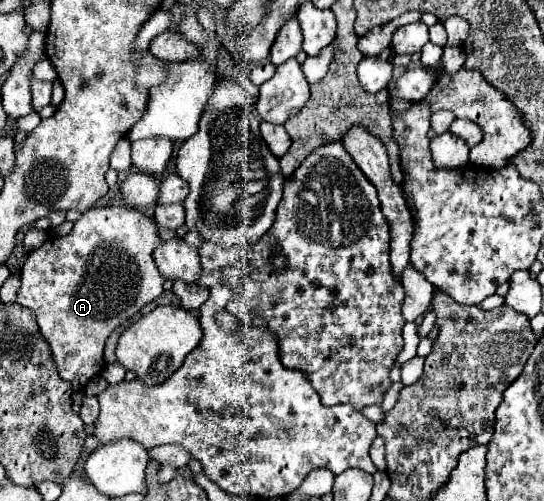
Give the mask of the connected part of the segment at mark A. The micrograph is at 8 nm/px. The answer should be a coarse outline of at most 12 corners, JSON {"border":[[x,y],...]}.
{"border":[[92,207],[30,251],[34,311],[74,391],[162,295],[156,223]]}

